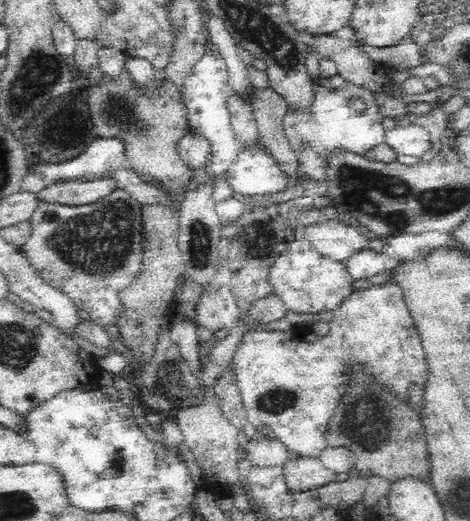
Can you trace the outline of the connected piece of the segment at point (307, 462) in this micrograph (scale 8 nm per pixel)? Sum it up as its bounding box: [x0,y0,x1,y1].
[283,456,337,494]

